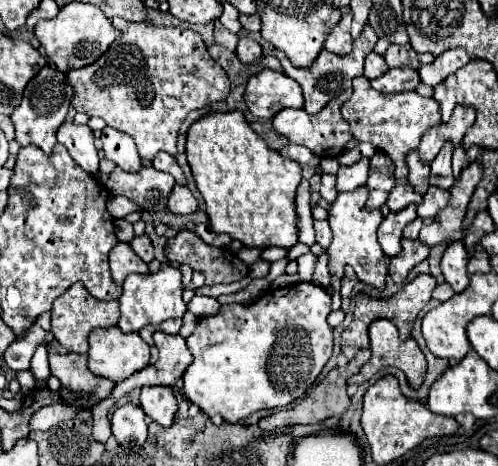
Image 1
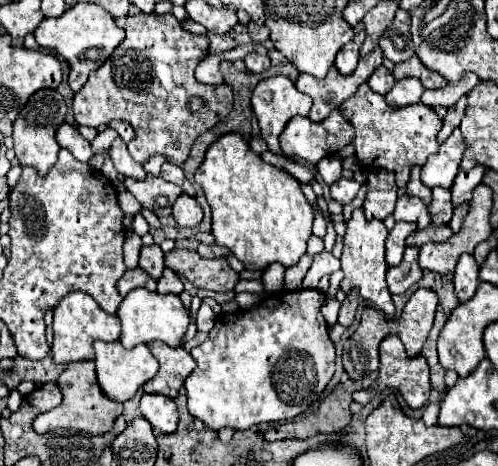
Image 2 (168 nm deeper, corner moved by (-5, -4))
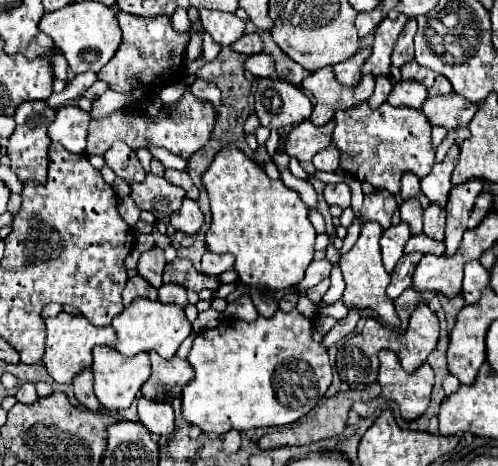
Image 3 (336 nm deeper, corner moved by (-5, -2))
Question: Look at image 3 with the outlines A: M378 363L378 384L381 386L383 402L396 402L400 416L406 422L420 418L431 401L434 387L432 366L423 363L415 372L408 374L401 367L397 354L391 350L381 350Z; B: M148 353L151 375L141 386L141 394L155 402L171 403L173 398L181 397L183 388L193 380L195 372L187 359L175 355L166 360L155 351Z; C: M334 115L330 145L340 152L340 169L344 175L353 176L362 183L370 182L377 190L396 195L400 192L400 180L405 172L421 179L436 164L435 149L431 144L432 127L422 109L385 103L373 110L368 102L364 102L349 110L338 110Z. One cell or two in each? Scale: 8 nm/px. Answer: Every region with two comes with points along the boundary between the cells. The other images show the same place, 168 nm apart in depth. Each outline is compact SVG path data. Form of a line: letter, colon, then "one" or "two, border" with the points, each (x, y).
A: one
B: one
C: one

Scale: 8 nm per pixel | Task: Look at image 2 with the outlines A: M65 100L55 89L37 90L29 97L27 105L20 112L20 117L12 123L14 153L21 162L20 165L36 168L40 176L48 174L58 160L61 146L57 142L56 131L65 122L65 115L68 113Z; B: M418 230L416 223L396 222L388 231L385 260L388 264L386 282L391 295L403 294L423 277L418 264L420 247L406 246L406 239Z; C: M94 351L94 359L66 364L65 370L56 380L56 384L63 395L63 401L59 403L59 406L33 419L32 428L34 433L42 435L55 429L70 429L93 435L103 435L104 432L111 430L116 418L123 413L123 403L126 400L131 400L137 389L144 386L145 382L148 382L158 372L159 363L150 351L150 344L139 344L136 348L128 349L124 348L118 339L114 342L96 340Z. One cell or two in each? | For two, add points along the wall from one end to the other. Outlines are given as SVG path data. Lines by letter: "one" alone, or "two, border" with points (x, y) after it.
A: one
B: two, border (406, 246), (400, 261), (396, 265), (388, 267)
C: two, border (94, 359), (95, 376), (99, 388), (111, 399), (122, 403)

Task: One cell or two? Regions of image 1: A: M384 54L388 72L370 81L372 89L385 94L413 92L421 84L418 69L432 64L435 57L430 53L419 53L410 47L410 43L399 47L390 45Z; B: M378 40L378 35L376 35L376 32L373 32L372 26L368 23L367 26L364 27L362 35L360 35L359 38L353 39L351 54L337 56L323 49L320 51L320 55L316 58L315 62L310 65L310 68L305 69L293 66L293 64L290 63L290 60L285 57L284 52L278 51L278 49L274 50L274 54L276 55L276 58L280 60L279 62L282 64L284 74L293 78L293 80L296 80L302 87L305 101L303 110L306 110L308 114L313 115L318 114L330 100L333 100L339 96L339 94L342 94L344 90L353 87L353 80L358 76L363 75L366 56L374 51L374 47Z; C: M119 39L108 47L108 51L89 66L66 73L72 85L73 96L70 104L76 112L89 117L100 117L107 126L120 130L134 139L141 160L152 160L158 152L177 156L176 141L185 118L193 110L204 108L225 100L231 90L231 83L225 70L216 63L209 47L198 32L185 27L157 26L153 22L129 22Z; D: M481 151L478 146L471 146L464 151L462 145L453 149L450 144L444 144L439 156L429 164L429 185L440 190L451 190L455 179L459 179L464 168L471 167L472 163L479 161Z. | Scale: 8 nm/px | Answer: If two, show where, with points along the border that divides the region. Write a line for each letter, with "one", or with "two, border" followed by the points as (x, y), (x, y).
A: two, border (389, 69), (391, 67), (407, 66), (416, 71)
B: one
C: one
D: two, border (453, 149), (450, 167), (455, 178)

